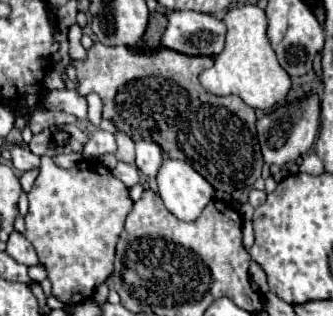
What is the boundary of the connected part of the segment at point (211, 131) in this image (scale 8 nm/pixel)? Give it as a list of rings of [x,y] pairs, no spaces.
[[[95,43],[89,51],[87,51],[87,59],[85,61],[73,61],[75,67],[77,67],[77,73],[79,73],[79,93],[81,95],[87,95],[91,91],[95,91],[101,99],[103,99],[103,119],[109,119],[113,121],[113,125],[123,131],[125,135],[129,135],[133,141],[153,141],[157,143],[161,149],[163,149],[163,157],[165,159],[185,159],[187,163],[191,163],[191,167],[195,171],[201,171],[201,175],[205,175],[205,179],[209,179],[209,183],[213,183],[215,189],[223,189],[223,191],[235,191],[235,189],[241,189],[241,187],[253,187],[253,183],[261,177],[261,167],[263,167],[263,155],[261,155],[261,149],[259,149],[259,141],[257,141],[257,129],[255,129],[255,123],[257,123],[257,117],[255,117],[255,109],[251,109],[249,105],[245,105],[239,97],[235,95],[227,95],[227,97],[219,97],[219,95],[213,95],[209,91],[205,91],[199,83],[199,73],[203,69],[209,69],[213,67],[213,57],[203,57],[203,55],[183,55],[183,53],[177,53],[177,51],[171,51],[171,49],[157,49],[157,51],[145,51],[145,53],[133,53],[129,51],[127,47],[107,47],[103,43]]]

